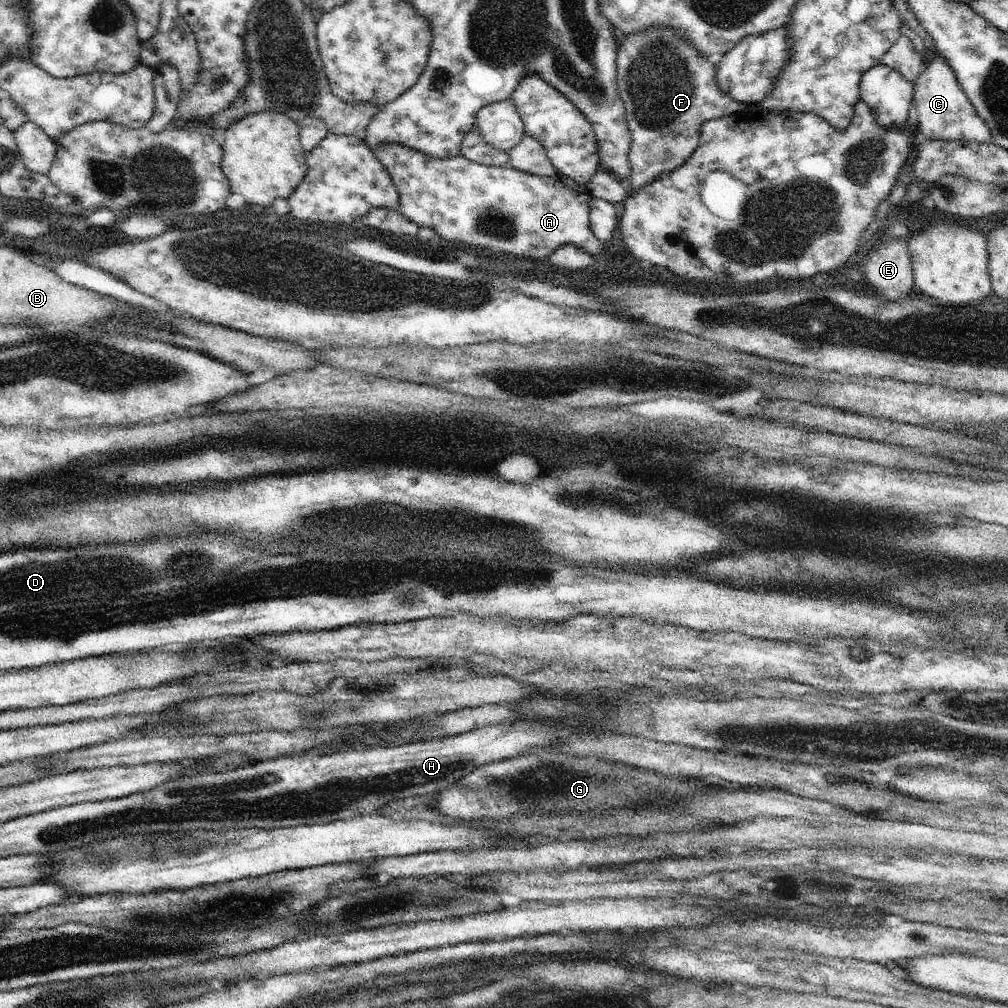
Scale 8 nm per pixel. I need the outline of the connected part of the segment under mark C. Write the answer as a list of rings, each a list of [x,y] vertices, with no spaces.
[[[936,52],[937,55],[924,59],[920,74],[916,77],[914,83],[914,115],[918,120],[918,132],[924,135],[924,138],[933,141],[976,141],[979,143],[992,143],[991,130],[986,121],[978,114],[970,99],[966,96],[964,89],[960,86],[957,76],[944,55]]]

